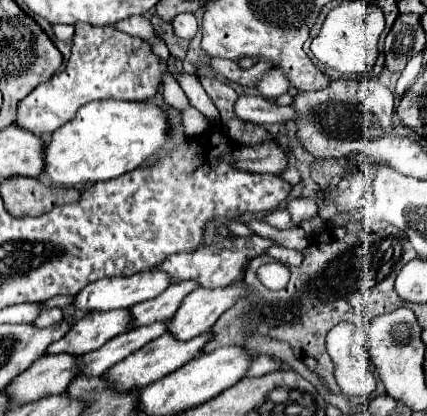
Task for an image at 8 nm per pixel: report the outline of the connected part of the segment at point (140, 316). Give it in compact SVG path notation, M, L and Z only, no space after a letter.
M171 283L155 299L137 303L135 307L129 309L131 311L131 327L143 327L143 325L171 319L171 315L175 315L175 311L177 311L179 303L193 289L195 289L195 283Z

